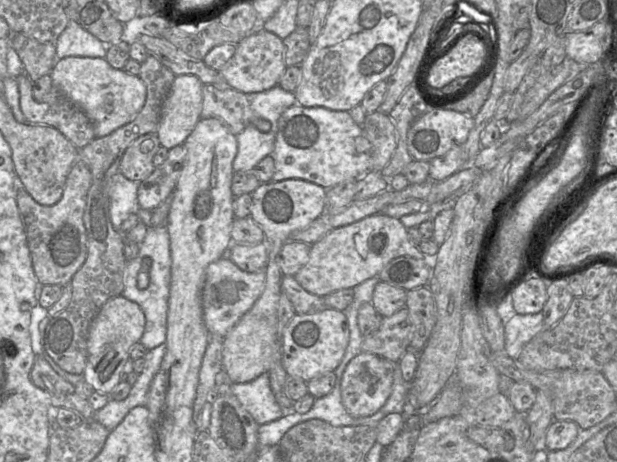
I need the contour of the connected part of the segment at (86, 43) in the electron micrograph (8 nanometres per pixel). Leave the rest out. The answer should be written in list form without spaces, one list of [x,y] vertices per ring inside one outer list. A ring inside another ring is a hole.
[[[69,21],[56,40],[57,60],[68,56],[105,58],[106,54],[107,46],[76,21]]]

